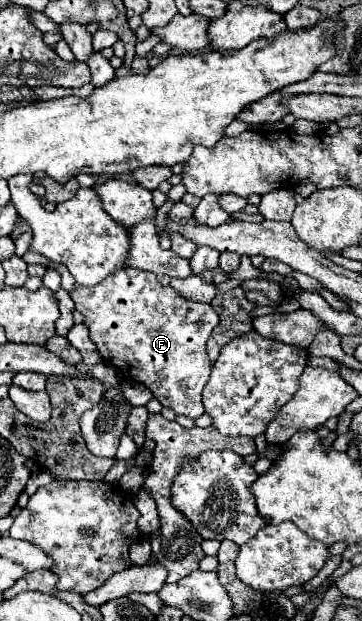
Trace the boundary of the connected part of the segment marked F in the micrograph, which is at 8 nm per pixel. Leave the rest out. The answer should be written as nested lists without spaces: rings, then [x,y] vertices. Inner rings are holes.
[[[123,268],[115,274],[109,274],[103,282],[95,286],[75,284],[71,298],[75,302],[75,310],[85,316],[83,324],[89,328],[89,336],[99,354],[105,362],[113,364],[123,374],[123,378],[147,386],[151,394],[163,406],[169,406],[175,414],[193,420],[203,414],[201,390],[207,384],[211,372],[211,364],[205,356],[205,344],[213,328],[219,324],[219,314],[211,308],[211,304],[185,300],[171,286],[161,286],[155,274],[135,268]]]

